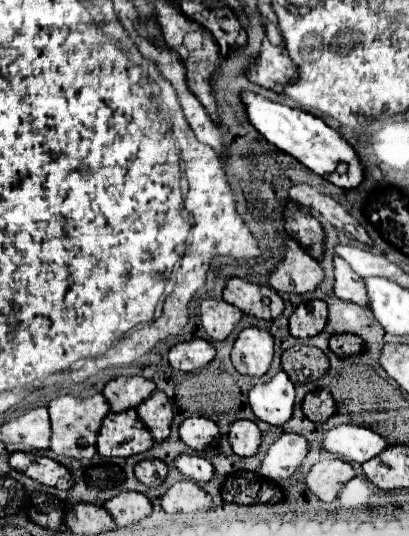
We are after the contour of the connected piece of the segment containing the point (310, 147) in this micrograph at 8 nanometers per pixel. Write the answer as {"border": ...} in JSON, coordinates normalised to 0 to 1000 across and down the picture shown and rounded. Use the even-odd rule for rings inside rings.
{"border":[[[587,172],[582,175],[611,231],[680,280],[719,291],[733,306],[773,321],[778,328],[797,332],[802,340],[831,347],[831,351],[870,351],[875,340],[885,340],[885,306],[861,280],[861,272],[822,246],[812,243],[787,220],[763,216],[743,205],[724,205],[709,198],[694,198],[685,190],[665,190],[626,172]],[[826,310],[846,310],[846,317],[822,317]]]}

